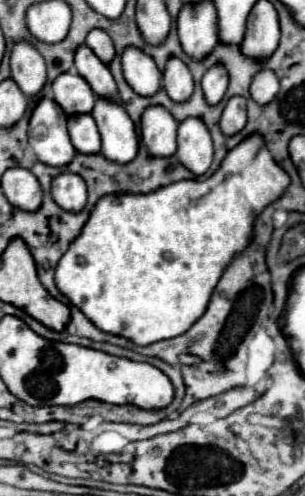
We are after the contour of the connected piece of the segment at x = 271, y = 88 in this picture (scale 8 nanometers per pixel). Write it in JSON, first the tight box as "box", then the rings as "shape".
{"box":[250,70,278,106],"shape":[[[262,70],[254,76],[252,86],[250,86],[250,96],[256,104],[266,106],[268,102],[272,102],[272,98],[276,98],[278,94],[278,78],[272,70]]]}

